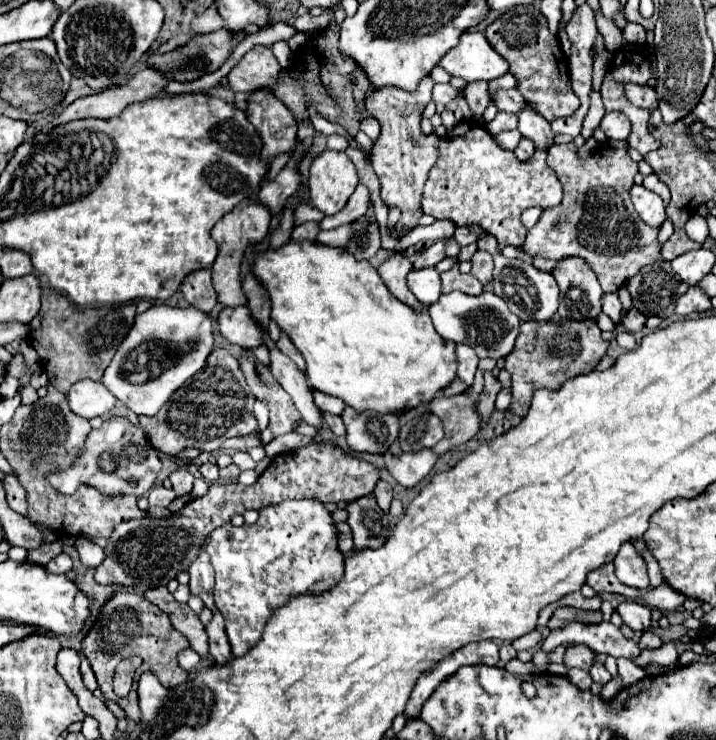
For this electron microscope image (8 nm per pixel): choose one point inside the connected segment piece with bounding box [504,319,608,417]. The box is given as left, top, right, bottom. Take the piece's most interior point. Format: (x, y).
(545, 355)

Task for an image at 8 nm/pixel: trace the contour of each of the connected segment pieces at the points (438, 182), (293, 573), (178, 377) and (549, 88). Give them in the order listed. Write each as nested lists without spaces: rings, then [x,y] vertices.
[[[462,121],[458,123],[440,143],[440,157],[436,165],[430,169],[422,205],[424,213],[434,215],[436,219],[450,219],[456,225],[482,225],[488,233],[498,239],[498,249],[504,245],[520,247],[526,237],[526,227],[520,221],[522,211],[528,207],[542,207],[542,209],[557,206],[563,197],[563,189],[556,173],[546,165],[546,153],[536,151],[532,161],[518,161],[512,151],[504,151],[494,137],[476,121]]]
[[[300,499],[300,501],[282,501],[260,509],[260,519],[254,525],[236,527],[232,523],[214,529],[206,551],[212,559],[216,571],[214,599],[216,607],[224,615],[228,641],[232,645],[234,657],[244,657],[254,645],[258,645],[262,631],[276,609],[286,605],[290,597],[298,595],[322,595],[344,577],[344,555],[338,549],[336,521],[320,499]]]
[[[154,305],[136,315],[136,321],[126,339],[116,349],[112,363],[106,367],[102,383],[138,415],[156,415],[160,407],[182,387],[194,373],[198,373],[214,345],[216,323],[196,307],[168,307]]]
[[[518,5],[506,11],[504,17],[486,27],[486,39],[494,51],[508,61],[508,73],[512,73],[518,81],[516,89],[538,115],[552,123],[554,119],[568,117],[578,109],[580,101],[574,97],[570,87],[568,59],[560,47],[558,37],[548,31],[546,17],[536,5]]]

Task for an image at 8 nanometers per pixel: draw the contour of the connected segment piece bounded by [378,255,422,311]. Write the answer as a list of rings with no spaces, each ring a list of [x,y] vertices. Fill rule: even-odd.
[[[394,255],[378,267],[378,275],[382,277],[382,281],[390,289],[390,293],[394,293],[402,303],[406,303],[408,307],[412,307],[416,311],[416,309],[422,309],[422,303],[416,301],[412,291],[406,287],[406,275],[410,269],[412,269],[412,263],[408,257]]]

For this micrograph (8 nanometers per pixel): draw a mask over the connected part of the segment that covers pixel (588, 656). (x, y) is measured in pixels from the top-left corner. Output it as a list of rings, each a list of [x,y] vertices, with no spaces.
[[[570,645],[564,653],[564,667],[570,669],[570,667],[580,667],[580,669],[590,669],[594,661],[594,653],[592,649],[588,649],[586,645]]]

